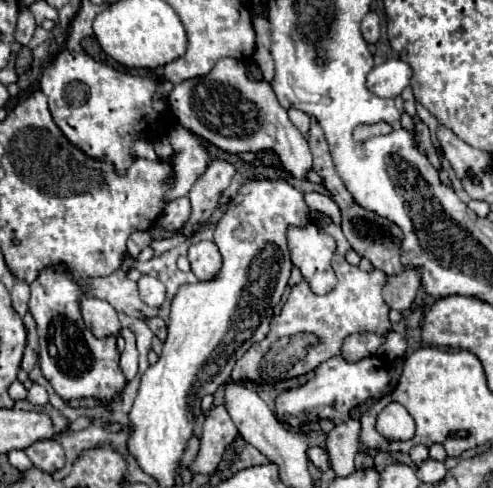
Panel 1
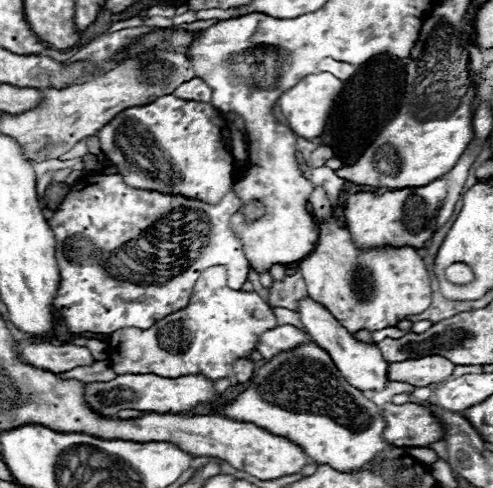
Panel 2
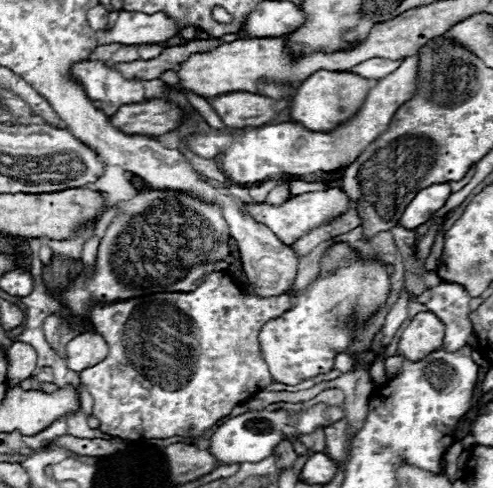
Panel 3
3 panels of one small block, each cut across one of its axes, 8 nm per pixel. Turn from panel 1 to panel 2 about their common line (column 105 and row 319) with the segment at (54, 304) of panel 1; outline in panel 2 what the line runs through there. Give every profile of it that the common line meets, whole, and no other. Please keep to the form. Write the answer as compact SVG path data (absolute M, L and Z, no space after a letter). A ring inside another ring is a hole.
M334 216L328 220L318 222L318 242L316 248L306 254L300 260L300 270L308 288L308 296L314 300L320 300L322 306L326 306L334 318L348 330L348 332L360 332L360 330L382 330L388 326L396 326L400 320L412 314L420 314L430 306L430 276L428 270L418 256L418 252L410 246L402 248L358 248L352 242L352 234L346 226L338 224Z

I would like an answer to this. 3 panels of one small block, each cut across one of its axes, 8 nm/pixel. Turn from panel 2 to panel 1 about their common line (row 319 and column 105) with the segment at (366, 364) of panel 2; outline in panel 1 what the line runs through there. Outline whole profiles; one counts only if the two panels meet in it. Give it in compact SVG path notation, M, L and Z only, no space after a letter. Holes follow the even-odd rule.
M80 296L78 304L80 304L80 312L82 312L86 326L90 328L90 332L94 336L98 336L98 338L102 338L106 334L116 336L120 332L122 324L116 316L116 310L106 300L100 300L94 296Z

